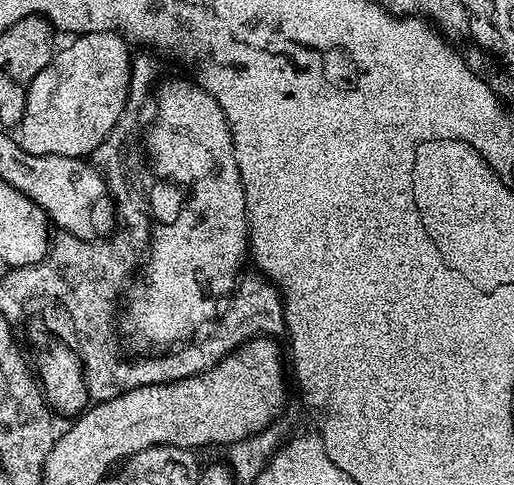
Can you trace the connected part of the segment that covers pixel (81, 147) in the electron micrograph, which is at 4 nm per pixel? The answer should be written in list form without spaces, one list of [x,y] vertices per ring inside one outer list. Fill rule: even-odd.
[[[95,31],[75,36],[69,47],[64,47],[53,54],[51,61],[34,77],[28,87],[26,109],[22,121],[18,124],[18,142],[25,155],[57,155],[58,157],[91,156],[106,141],[114,125],[124,116],[128,102],[128,86],[132,76],[133,52],[123,35],[114,31]]]

